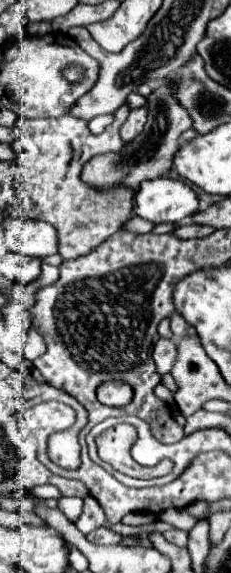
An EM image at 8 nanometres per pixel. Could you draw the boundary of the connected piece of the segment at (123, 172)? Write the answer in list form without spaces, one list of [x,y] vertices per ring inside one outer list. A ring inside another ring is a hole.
[[[166,79],[156,91],[148,95],[148,123],[140,137],[136,137],[132,143],[124,147],[120,153],[108,153],[108,155],[96,155],[92,157],[82,171],[82,179],[98,189],[108,189],[118,183],[124,183],[126,187],[138,189],[138,185],[146,179],[162,177],[172,169],[172,159],[176,151],[180,149],[180,135],[192,127],[192,119],[184,107],[180,107],[180,101],[174,97],[174,85],[170,79]]]

